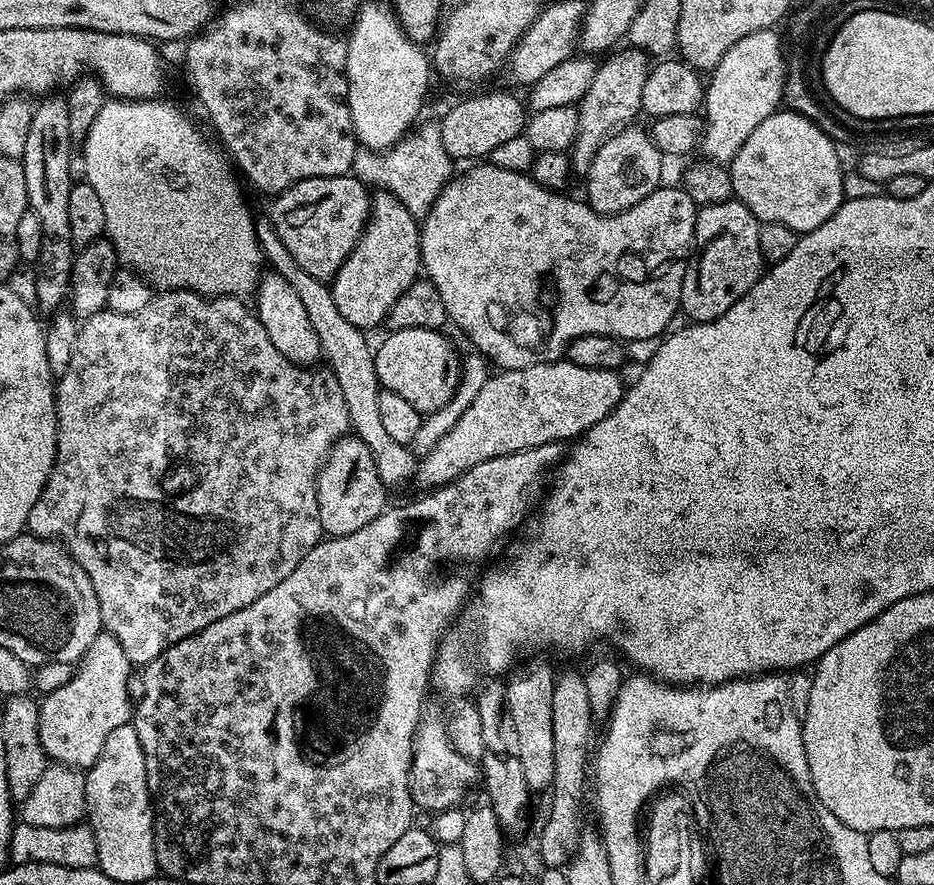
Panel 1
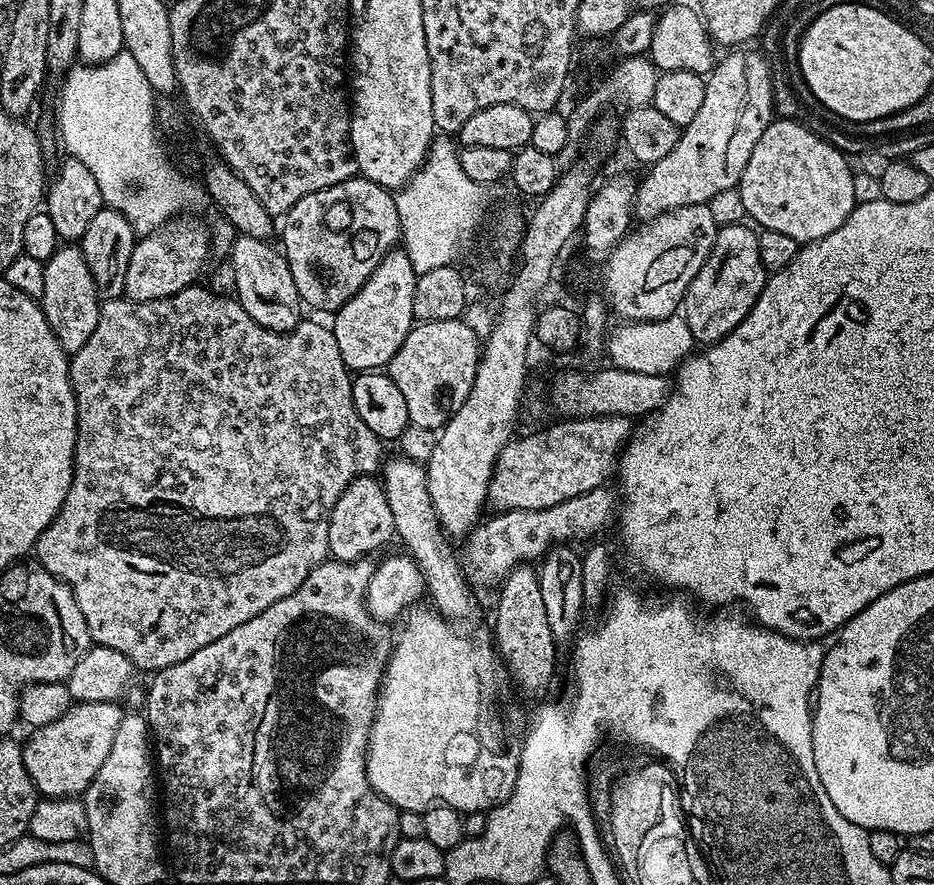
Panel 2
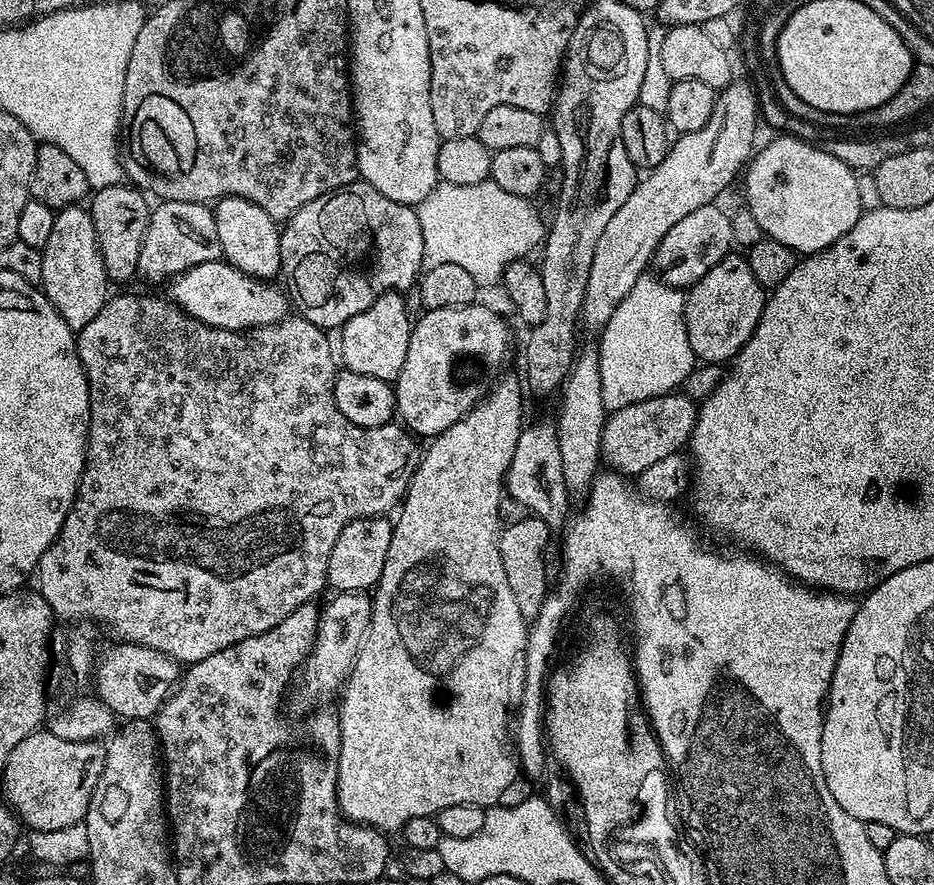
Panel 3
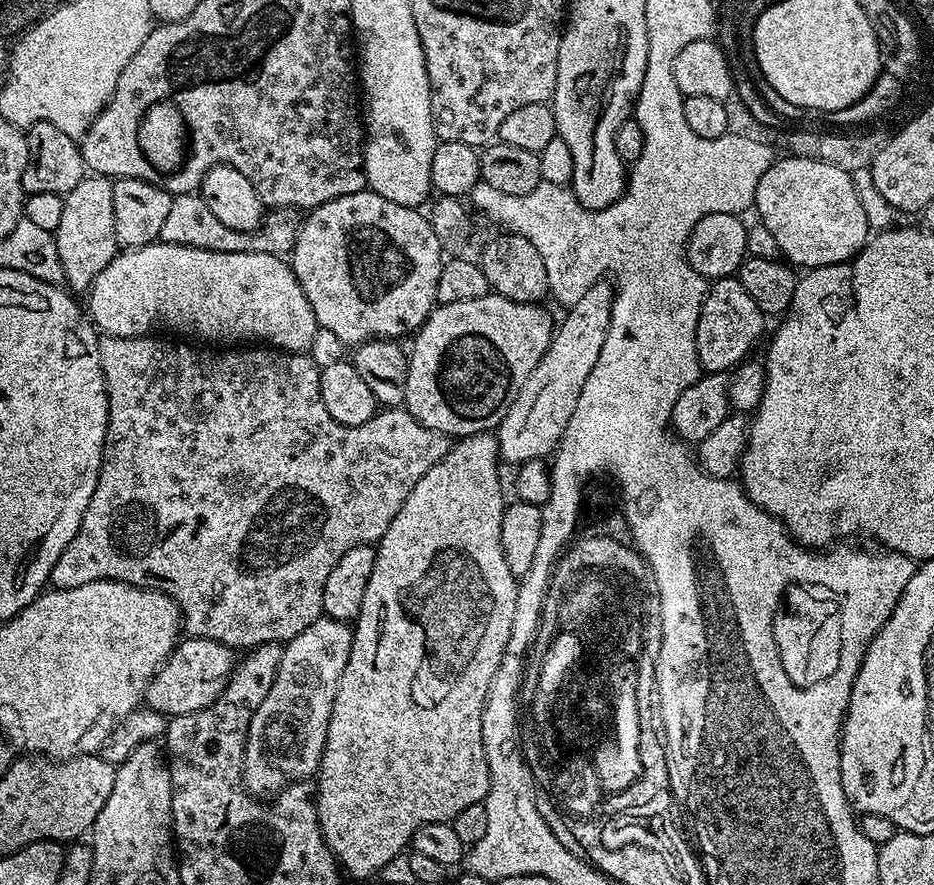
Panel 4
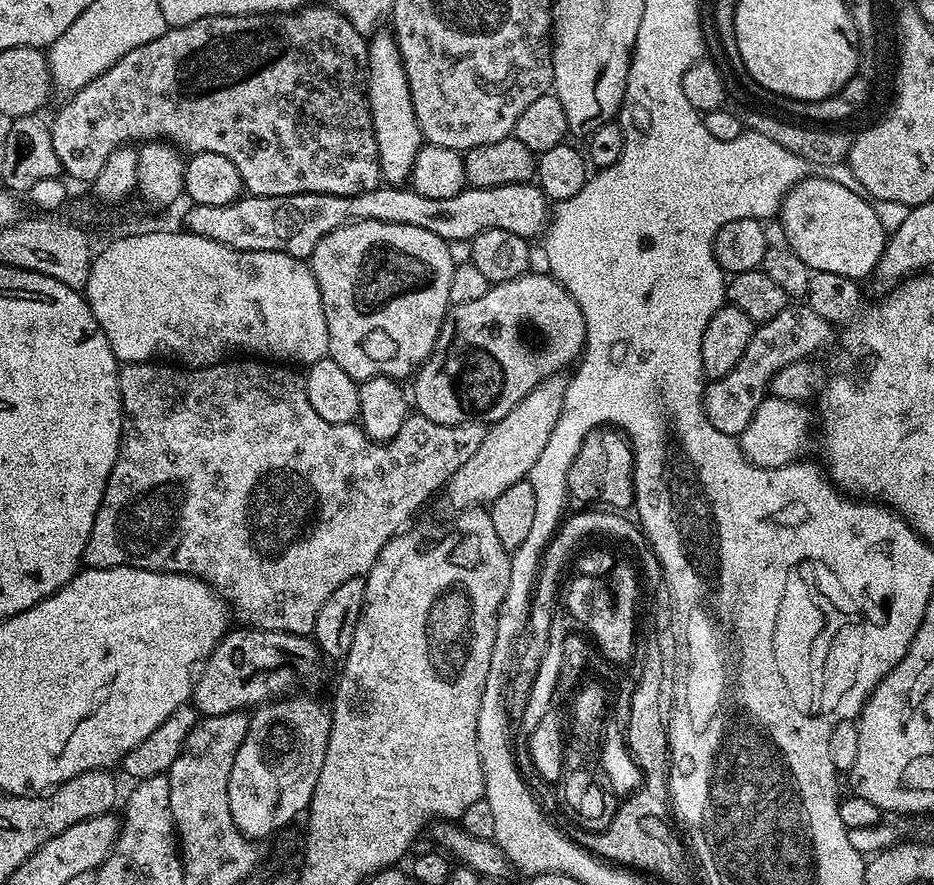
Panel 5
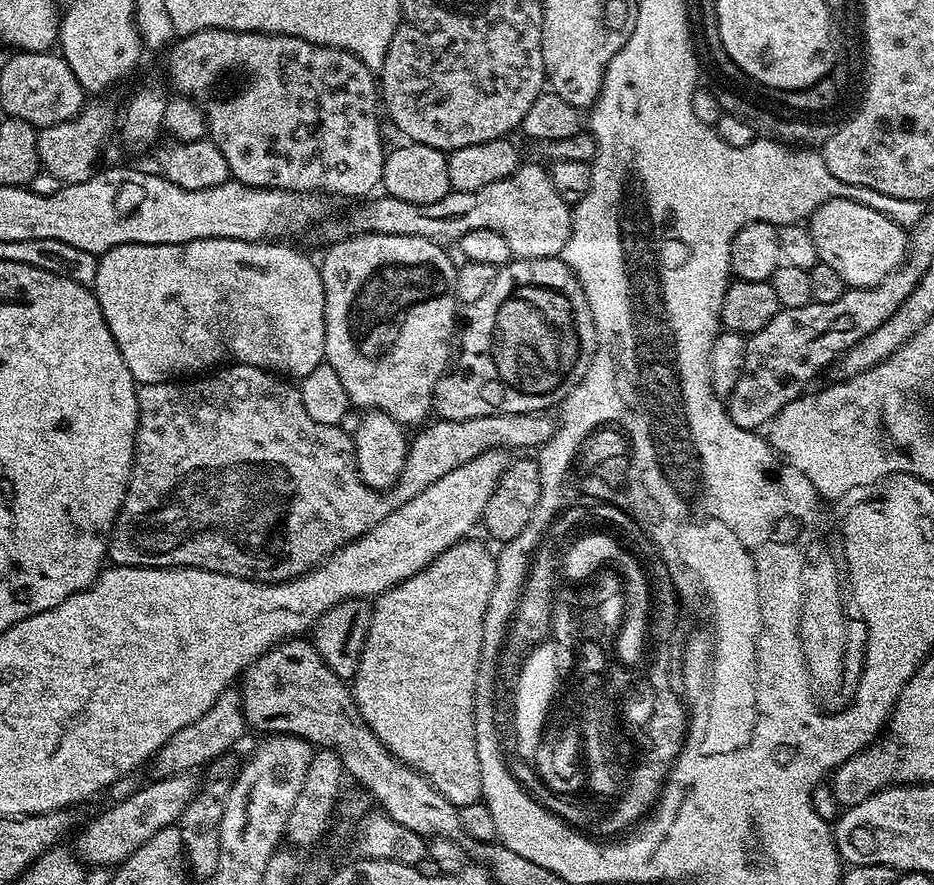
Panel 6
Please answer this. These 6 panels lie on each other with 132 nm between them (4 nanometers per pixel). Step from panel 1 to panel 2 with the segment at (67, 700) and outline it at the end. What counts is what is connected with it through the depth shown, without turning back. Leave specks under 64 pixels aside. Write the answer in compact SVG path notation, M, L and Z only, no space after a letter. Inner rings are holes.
M79 702L54 722L35 729L32 737L23 741L26 774L34 782L37 793L44 798L76 798L88 789L94 774L102 770L106 754L118 731L118 722L126 715L119 703Z

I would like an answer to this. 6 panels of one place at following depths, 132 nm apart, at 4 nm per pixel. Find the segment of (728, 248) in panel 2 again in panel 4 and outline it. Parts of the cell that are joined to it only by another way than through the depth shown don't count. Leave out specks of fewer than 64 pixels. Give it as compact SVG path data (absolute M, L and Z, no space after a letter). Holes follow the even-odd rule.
M727 276L709 283L696 327L696 353L705 373L728 372L749 355L756 339L764 332L764 311L750 298L746 286L736 276Z

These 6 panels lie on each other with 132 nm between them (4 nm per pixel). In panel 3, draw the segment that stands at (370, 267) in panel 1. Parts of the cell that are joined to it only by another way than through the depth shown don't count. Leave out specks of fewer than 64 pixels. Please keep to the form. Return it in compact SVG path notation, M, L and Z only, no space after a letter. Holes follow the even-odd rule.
M399 292L382 294L374 306L362 310L362 314L354 314L354 318L347 320L339 329L338 356L347 371L395 381L396 375L402 370L402 362L406 362L406 346L410 346L413 325L404 309L404 299Z

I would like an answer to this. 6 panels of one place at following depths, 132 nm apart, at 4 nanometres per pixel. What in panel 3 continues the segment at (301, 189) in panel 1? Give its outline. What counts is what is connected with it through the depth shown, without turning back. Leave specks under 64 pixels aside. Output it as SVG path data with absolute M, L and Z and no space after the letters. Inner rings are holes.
M363 182L347 184L344 188L337 188L335 192L327 192L318 198L314 198L314 202L306 202L306 206L302 206L294 215L288 217L280 233L280 271L282 273L282 280L288 283L286 292L290 297L291 307L299 315L303 316L305 320L314 322L314 326L325 330L339 330L343 328L347 320L354 318L354 314L362 314L362 310L374 306L374 302L382 294L386 294L387 292L407 293L407 288L411 284L413 287L417 283L423 268L422 226L418 226L418 214L415 207L410 204L394 202L390 198L386 198L386 194L374 190L374 186Z

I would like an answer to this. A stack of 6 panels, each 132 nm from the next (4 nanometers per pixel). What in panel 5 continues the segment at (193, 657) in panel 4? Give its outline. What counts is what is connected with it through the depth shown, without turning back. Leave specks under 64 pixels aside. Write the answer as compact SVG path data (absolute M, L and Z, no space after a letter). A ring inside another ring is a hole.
M240 626L237 629L237 632L235 630L229 631L216 643L216 649L208 657L202 671L195 677L192 685L191 703L201 717L252 710L257 706L275 701L277 698L287 697L299 689L296 687L307 676L316 676L320 672L322 653L316 647L315 639L298 634L286 634L285 632L249 628L247 626Z

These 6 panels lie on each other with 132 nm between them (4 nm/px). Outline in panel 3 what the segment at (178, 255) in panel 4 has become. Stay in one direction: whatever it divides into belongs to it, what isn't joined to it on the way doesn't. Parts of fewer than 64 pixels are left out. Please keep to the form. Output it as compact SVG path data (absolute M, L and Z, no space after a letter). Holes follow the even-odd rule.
M221 258L214 262L202 262L171 281L171 299L174 303L198 318L211 328L242 332L246 328L261 328L276 324L290 312L290 300L283 291L275 288L275 283L255 280L238 270L233 264Z

